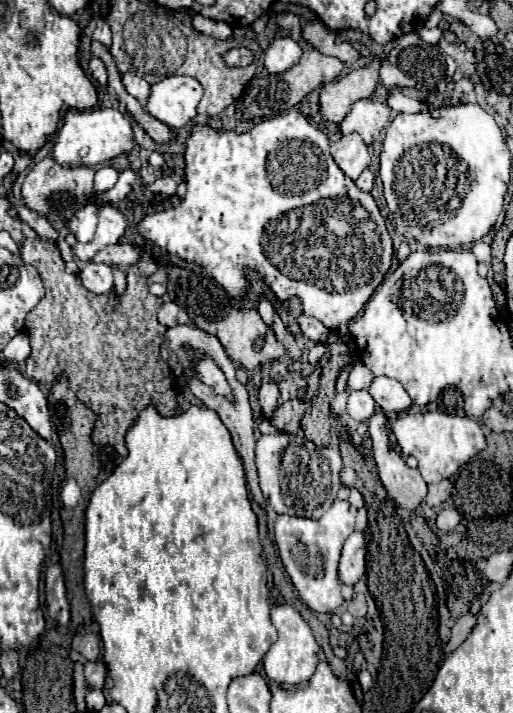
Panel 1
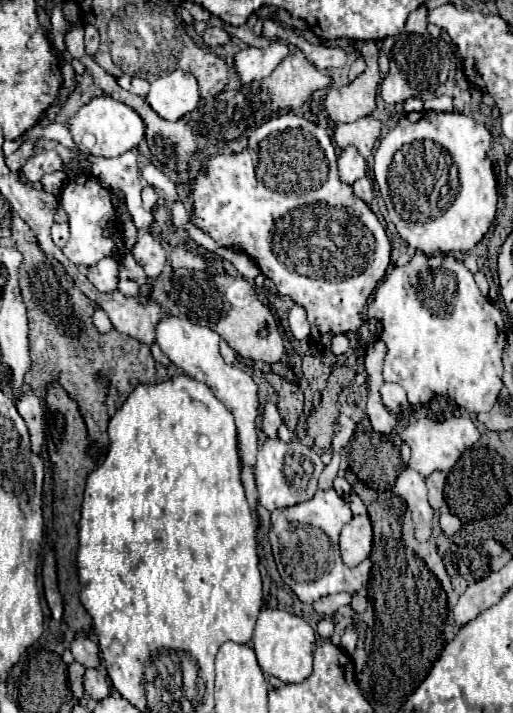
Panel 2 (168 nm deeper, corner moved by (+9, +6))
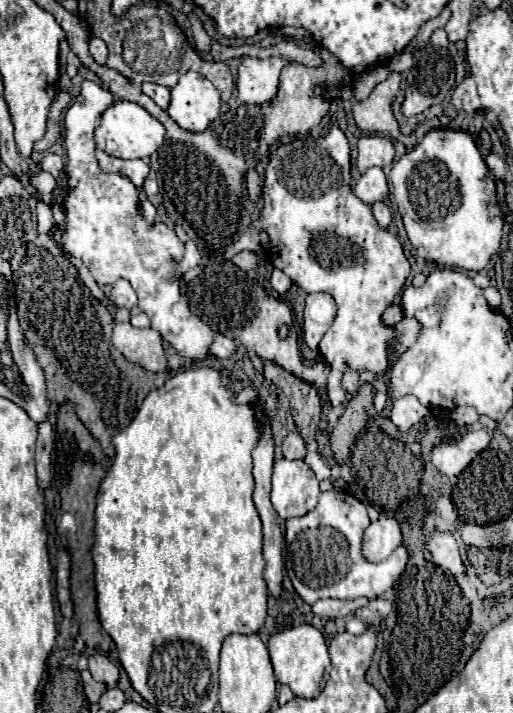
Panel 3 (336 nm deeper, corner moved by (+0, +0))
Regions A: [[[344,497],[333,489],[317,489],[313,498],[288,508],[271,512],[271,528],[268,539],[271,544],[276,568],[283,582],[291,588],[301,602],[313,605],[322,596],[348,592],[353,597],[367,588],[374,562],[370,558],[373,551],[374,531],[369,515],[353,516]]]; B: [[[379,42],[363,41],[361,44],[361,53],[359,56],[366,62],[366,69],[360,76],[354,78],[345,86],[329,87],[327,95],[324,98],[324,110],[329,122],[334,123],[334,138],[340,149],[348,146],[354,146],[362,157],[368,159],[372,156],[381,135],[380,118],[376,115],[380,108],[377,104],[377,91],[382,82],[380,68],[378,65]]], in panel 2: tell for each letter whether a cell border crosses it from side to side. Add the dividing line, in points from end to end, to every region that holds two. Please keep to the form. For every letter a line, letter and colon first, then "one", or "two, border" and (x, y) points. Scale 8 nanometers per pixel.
A: two, border (353, 516), (339, 532), (338, 548), (342, 561), (352, 567), (369, 558)
B: two, border (375, 114), (370, 114), (354, 121), (338, 122), (335, 124)

